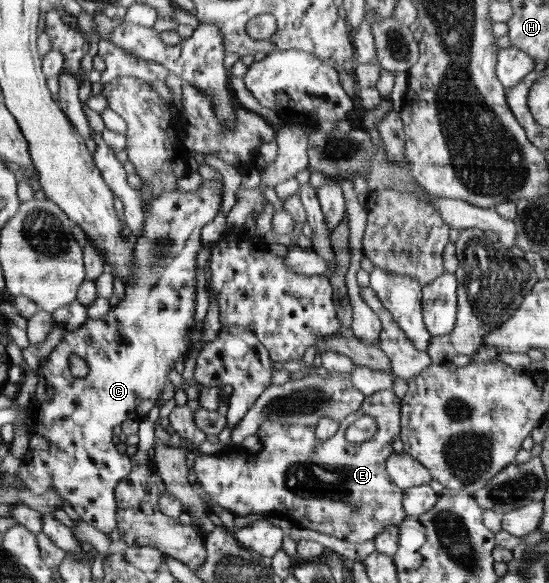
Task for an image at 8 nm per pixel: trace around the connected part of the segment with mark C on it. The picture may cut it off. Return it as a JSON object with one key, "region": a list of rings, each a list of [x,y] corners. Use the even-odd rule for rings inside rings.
{"region":[[[203,179],[197,192],[167,192],[151,200],[142,231],[133,242],[132,275],[126,284],[124,298],[103,318],[87,320],[77,330],[64,333],[63,340],[36,371],[37,390],[25,415],[30,440],[27,453],[21,458],[16,480],[27,484],[27,488],[35,494],[55,491],[62,500],[69,502],[81,519],[107,535],[119,524],[116,488],[131,472],[131,462],[117,448],[109,446],[109,438],[113,436],[113,428],[127,418],[147,418],[147,414],[151,414],[151,408],[165,388],[169,370],[177,362],[184,362],[189,350],[187,334],[195,318],[201,228],[221,210],[221,186],[223,184],[217,179]],[[72,354],[88,363],[89,372],[82,380],[71,371]]]}

